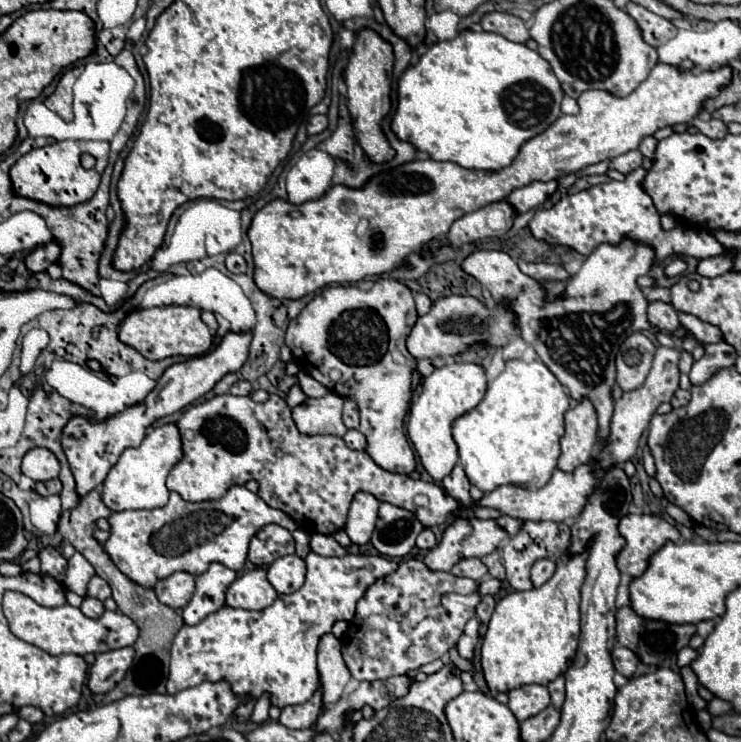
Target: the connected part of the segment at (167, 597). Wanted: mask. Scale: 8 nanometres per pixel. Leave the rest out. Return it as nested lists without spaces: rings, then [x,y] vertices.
[[[173,573],[155,585],[155,593],[161,603],[173,609],[185,607],[195,593],[195,577],[189,573]]]

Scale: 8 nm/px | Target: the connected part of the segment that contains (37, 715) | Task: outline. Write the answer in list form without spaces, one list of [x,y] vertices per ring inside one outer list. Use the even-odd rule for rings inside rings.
[[[21,707],[17,715],[29,723],[39,723],[43,719],[43,711],[39,707]]]

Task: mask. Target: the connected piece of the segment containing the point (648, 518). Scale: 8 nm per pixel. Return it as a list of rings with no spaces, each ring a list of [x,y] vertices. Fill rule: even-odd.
[[[627,515],[619,521],[619,531],[627,545],[617,555],[617,567],[631,577],[639,577],[647,569],[649,557],[665,541],[681,541],[681,533],[657,515]]]

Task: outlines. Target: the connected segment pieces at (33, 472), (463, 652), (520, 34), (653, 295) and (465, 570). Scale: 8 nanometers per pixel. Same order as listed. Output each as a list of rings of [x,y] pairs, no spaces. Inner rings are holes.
[[[37,447],[23,457],[21,471],[33,481],[51,481],[51,479],[57,479],[59,475],[59,461],[51,451]]]
[[[473,617],[473,619],[469,619],[469,621],[467,621],[467,625],[465,625],[463,635],[461,635],[461,637],[459,637],[459,641],[457,641],[457,651],[459,651],[459,655],[461,655],[461,657],[465,657],[465,659],[471,659],[471,657],[473,657],[475,643],[477,643],[477,639],[479,639],[477,629],[479,629],[479,621],[477,621],[475,617]]]
[[[497,11],[487,13],[481,19],[481,27],[485,31],[499,33],[513,43],[525,43],[529,39],[529,31],[527,31],[525,21],[511,15],[511,13],[497,13]]]
[[[656,287],[648,290],[647,301],[648,303],[653,301],[665,301],[665,303],[669,303],[669,288]]]
[[[461,559],[453,571],[453,575],[457,577],[469,577],[473,581],[481,581],[485,575],[487,575],[487,567],[483,565],[481,559]]]

